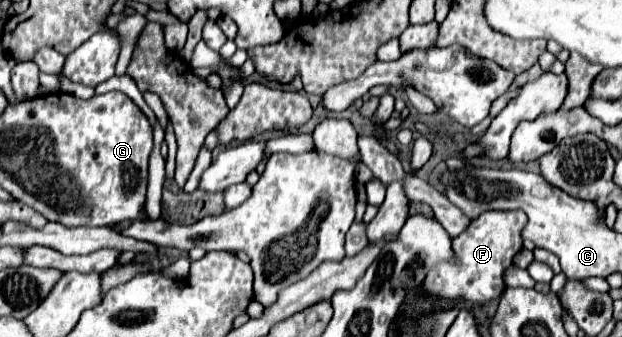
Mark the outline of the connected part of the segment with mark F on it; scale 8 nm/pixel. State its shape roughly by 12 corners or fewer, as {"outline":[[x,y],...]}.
{"outline":[[523,211],[481,213],[425,291],[479,305],[505,289]]}

